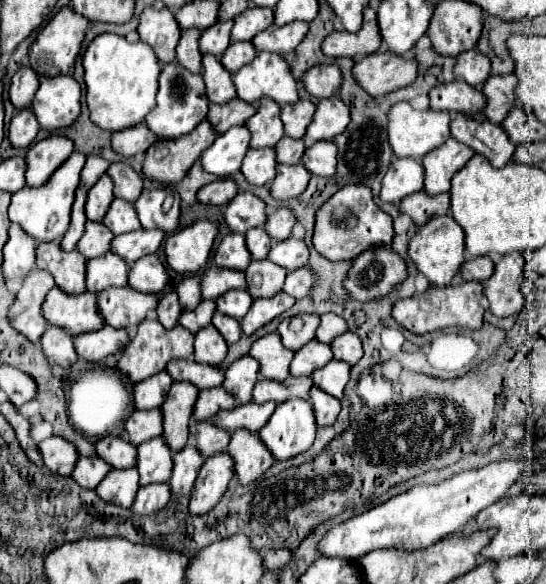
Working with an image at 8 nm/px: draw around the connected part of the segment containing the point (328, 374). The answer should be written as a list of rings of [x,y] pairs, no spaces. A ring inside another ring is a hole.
[[[333,359],[331,363],[327,363],[327,367],[321,367],[311,377],[313,377],[315,385],[323,387],[323,391],[335,395],[337,399],[343,399],[345,397],[345,385],[351,379],[351,369],[353,369],[353,365]]]

